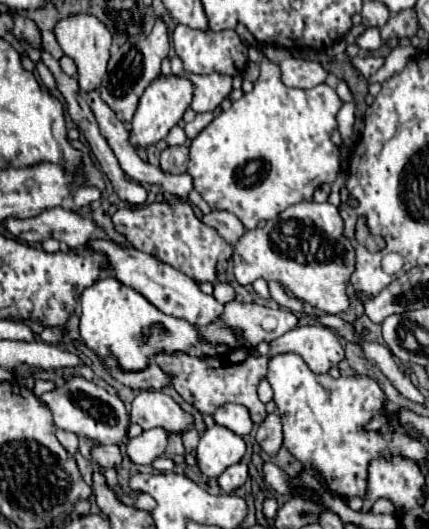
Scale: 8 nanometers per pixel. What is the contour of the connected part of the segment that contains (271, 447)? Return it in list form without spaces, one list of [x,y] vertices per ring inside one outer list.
[[[276,413],[268,415],[262,421],[262,425],[258,427],[258,433],[256,433],[256,441],[268,455],[274,457],[278,453],[278,449],[282,447],[282,427],[280,427],[280,417]]]

